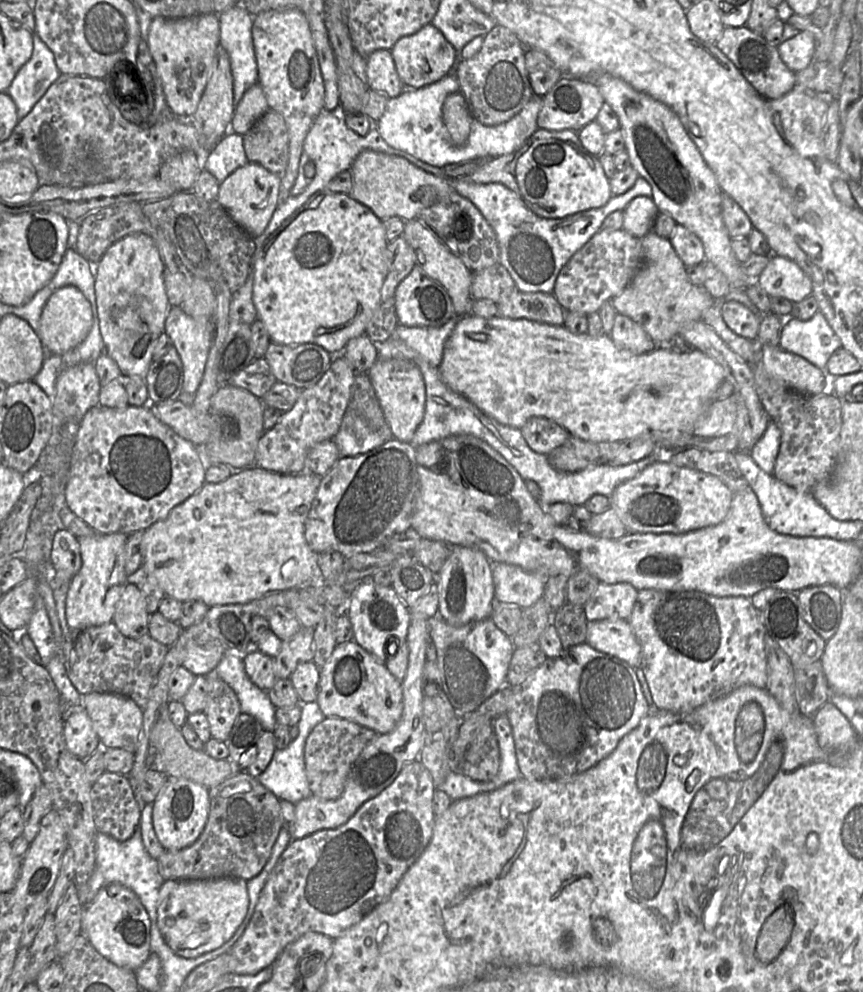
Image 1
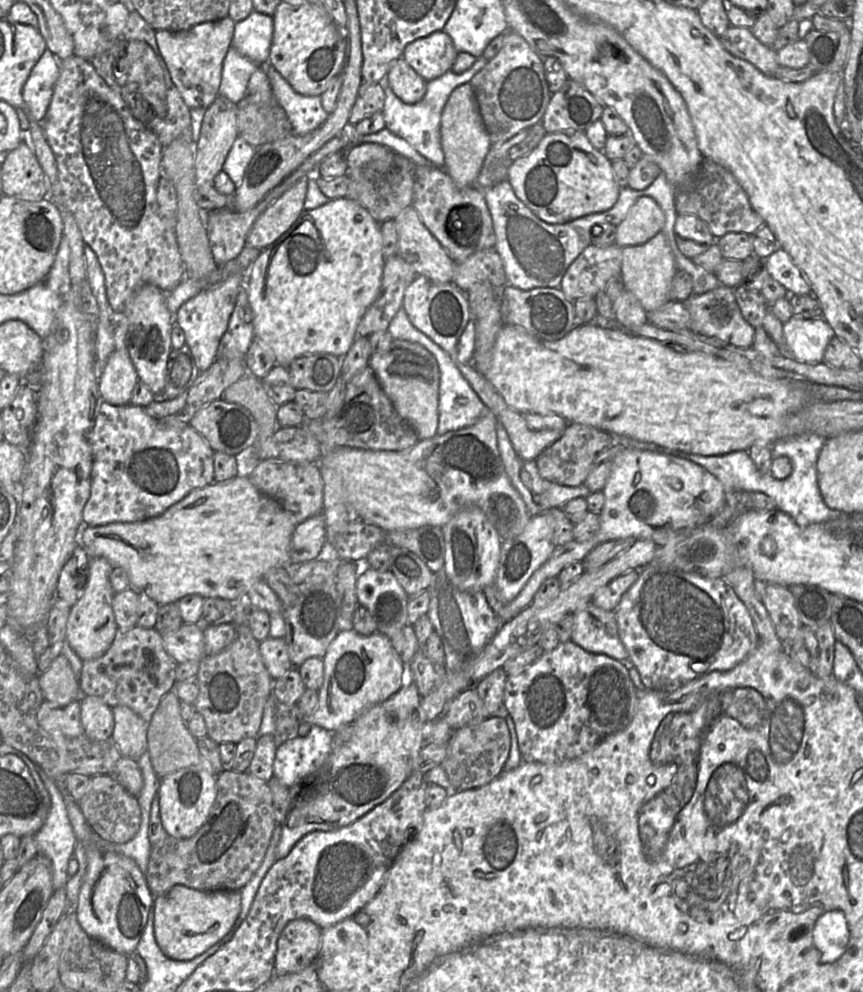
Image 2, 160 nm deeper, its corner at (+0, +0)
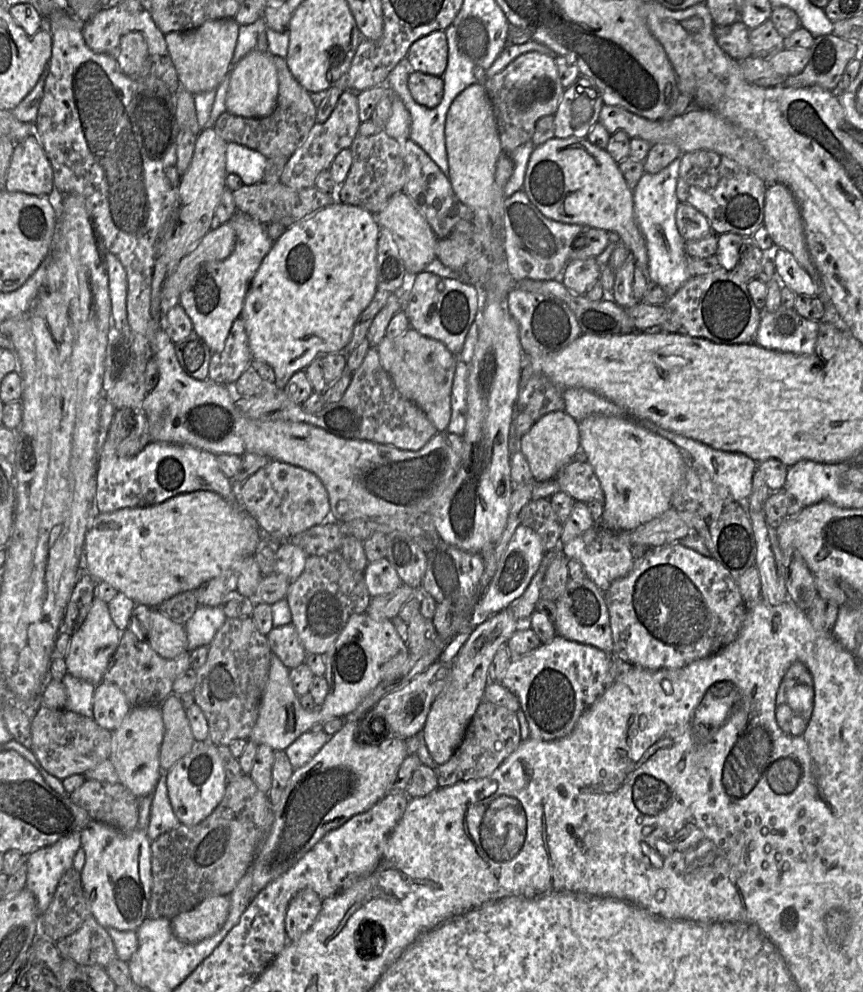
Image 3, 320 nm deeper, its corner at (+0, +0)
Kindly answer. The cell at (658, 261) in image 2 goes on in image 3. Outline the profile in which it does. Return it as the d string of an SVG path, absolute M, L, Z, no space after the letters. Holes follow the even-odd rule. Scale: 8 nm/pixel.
M553 137L534 147L522 190L550 220L616 232L630 250L636 266L648 277L647 247L635 218L633 191L627 186L618 163L605 149L593 145L587 138Z

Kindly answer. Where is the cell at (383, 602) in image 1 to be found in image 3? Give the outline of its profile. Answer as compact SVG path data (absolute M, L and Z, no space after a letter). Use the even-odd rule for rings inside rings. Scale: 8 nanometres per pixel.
M387 558L369 562L364 574L372 598L394 592L402 584L397 571Z

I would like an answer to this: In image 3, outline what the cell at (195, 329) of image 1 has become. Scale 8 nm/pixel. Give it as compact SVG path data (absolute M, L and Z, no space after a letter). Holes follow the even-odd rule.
M237 211L227 223L232 224L236 231L237 241L233 252L224 260L202 264L190 275L187 287L180 295L180 304L193 323L193 331L205 341L212 354L223 349L234 321L241 316L250 283L274 243L268 237L264 224L246 213Z

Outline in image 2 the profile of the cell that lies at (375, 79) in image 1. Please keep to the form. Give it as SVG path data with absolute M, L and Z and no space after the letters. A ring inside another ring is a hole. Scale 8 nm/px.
M403 58L392 62L384 80L406 104L418 103L425 96L427 82Z

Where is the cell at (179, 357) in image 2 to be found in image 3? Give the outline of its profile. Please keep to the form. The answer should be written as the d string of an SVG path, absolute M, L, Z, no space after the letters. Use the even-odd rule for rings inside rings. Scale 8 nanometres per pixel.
M192 330L190 335L175 344L177 360L190 377L207 380L212 352L205 341Z

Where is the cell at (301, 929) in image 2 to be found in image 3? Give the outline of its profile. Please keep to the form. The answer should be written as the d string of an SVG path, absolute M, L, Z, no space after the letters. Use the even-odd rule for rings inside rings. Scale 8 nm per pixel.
M312 889L299 891L290 901L284 919L289 942L298 940L315 922L323 899Z

